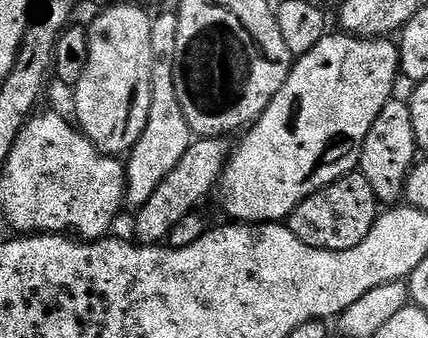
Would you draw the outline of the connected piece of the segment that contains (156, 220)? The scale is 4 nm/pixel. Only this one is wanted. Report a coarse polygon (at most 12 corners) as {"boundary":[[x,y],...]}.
{"boundary":[[229,136],[193,140],[178,167],[135,210],[141,245],[213,196],[232,155]]}

